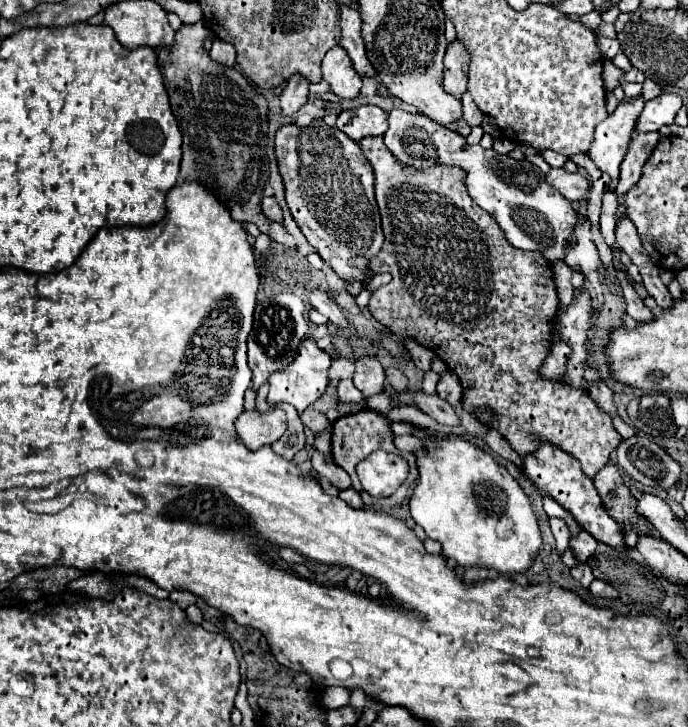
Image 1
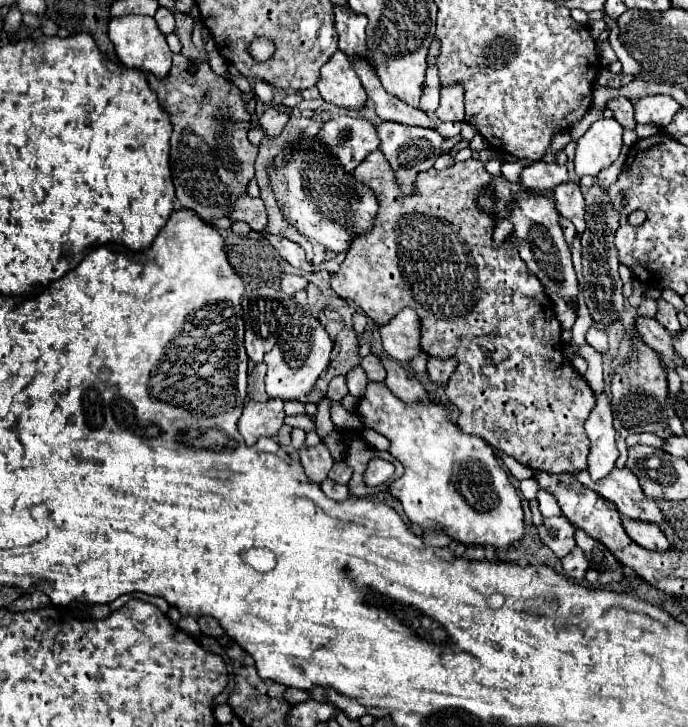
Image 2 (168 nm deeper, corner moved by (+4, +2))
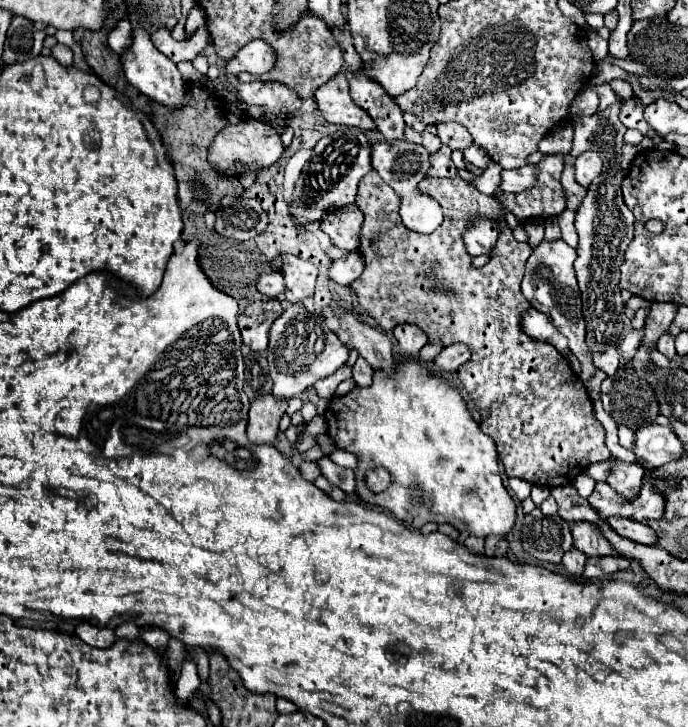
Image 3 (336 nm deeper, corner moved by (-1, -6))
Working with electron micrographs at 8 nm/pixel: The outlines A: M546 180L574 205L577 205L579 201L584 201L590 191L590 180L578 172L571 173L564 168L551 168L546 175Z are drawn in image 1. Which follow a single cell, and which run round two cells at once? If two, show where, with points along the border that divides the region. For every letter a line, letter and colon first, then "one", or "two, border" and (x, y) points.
A: one

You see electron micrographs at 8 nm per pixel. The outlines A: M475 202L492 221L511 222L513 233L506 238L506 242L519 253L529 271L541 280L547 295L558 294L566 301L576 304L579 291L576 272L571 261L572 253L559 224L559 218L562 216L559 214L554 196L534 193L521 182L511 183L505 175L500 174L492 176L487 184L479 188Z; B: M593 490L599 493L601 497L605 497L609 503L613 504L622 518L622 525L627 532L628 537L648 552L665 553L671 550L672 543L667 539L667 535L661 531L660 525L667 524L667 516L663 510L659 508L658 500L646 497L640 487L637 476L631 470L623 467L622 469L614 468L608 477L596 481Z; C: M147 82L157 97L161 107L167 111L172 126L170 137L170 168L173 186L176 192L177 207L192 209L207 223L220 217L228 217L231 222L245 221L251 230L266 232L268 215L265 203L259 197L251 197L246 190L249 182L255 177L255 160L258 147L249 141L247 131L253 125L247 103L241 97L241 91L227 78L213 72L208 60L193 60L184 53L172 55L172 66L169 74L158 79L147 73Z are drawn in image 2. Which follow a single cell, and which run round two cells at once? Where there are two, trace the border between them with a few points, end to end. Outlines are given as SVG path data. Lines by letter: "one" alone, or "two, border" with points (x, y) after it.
A: one
B: two, border (623, 517), (644, 520), (656, 523), (659, 526)
C: two, border (246, 192), (234, 203), (233, 208), (227, 214), (228, 216)

